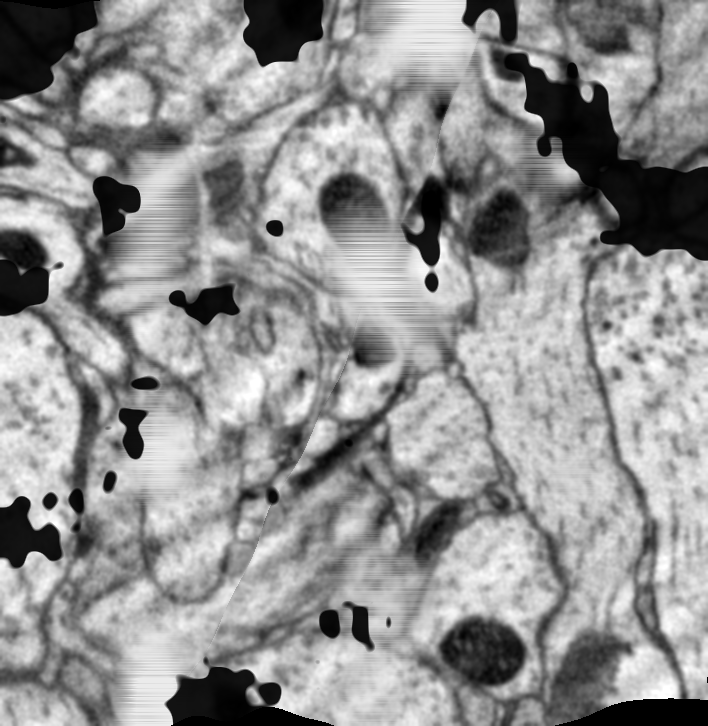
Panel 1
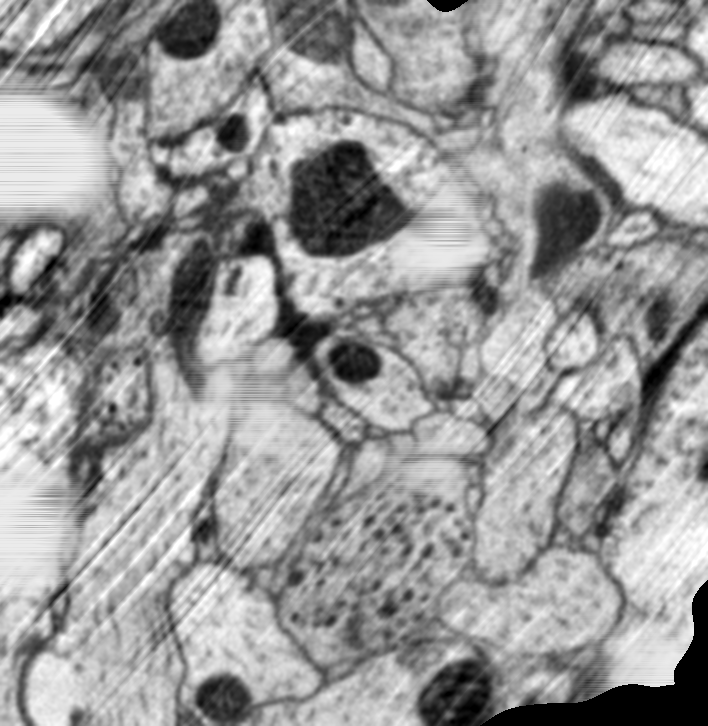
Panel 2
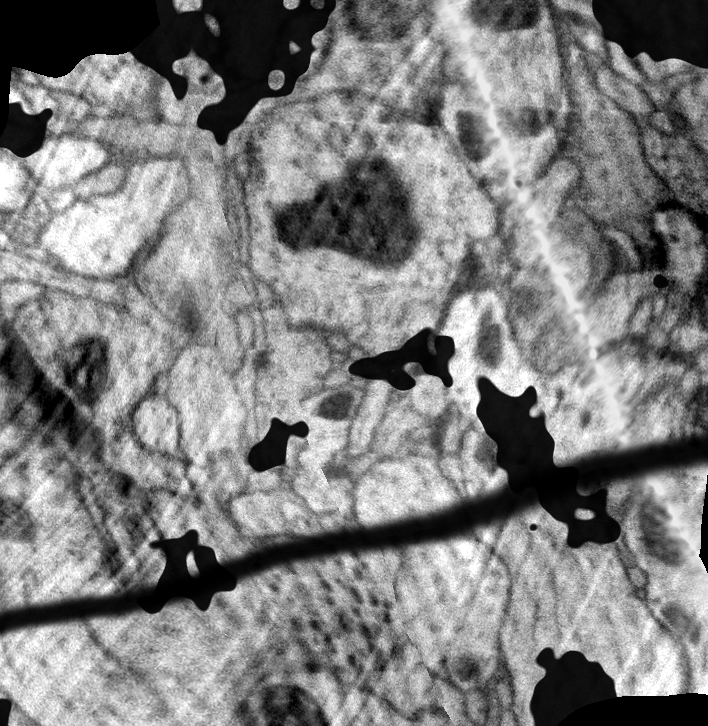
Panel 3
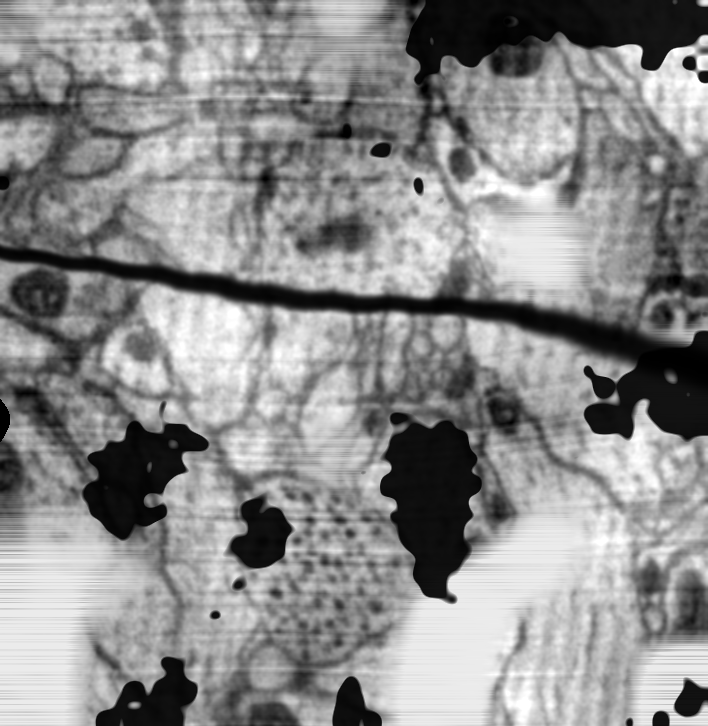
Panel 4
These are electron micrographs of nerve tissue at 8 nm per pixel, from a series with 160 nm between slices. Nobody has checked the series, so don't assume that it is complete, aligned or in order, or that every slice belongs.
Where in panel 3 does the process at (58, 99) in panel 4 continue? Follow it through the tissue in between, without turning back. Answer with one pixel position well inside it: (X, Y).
(58, 112)

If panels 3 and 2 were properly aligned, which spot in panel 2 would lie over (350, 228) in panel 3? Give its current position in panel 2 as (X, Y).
(367, 222)

